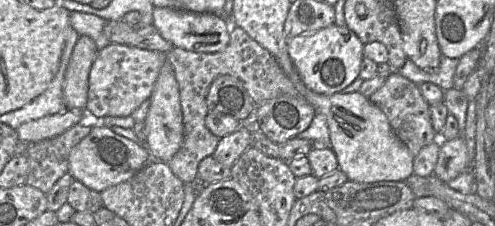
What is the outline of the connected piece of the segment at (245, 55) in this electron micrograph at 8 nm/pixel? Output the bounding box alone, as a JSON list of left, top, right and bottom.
[166,25,302,184]

